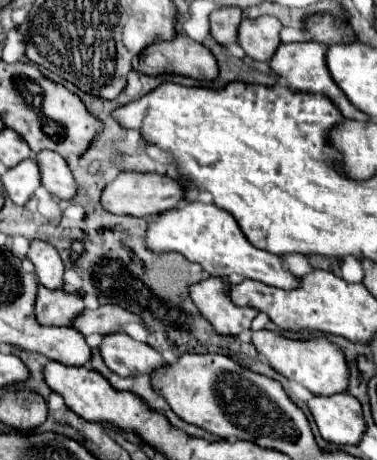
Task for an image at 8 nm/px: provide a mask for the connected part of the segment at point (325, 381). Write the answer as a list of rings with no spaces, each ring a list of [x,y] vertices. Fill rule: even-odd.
[[[262,329],[252,333],[252,345],[258,349],[260,355],[268,359],[270,367],[274,367],[284,377],[296,379],[314,395],[318,393],[332,395],[332,393],[346,391],[348,367],[344,361],[344,353],[336,345],[332,345],[324,335],[310,335],[308,339],[292,339],[292,337],[284,337],[280,333]]]

